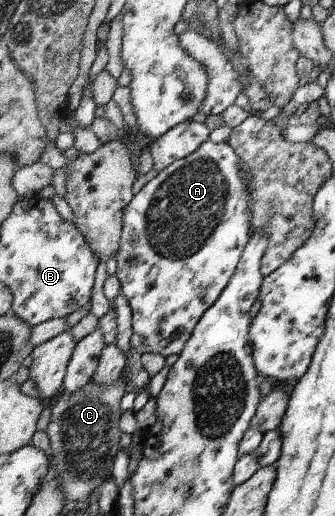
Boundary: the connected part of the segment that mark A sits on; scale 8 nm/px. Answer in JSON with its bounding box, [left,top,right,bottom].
[115,139,251,361]

